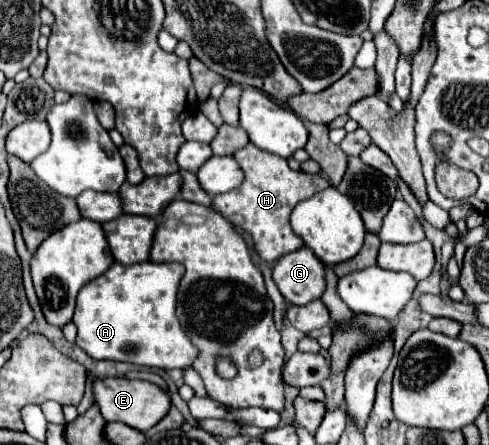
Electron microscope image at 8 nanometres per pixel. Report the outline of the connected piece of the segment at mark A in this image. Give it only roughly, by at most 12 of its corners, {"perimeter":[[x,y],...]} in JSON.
{"perimeter":[[114,263],[78,293],[92,359],[192,365],[180,263]]}

